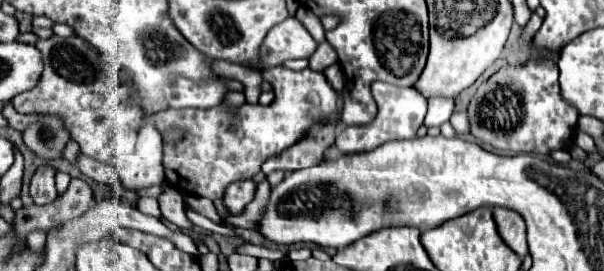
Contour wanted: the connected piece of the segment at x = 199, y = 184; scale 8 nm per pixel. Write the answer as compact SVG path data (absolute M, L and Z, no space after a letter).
M271 67L263 71L263 79L269 81L275 91L275 101L267 107L245 103L233 113L219 105L211 109L165 109L153 115L159 131L169 127L185 129L181 143L163 147L165 179L171 187L211 201L223 199L229 183L253 179L269 157L305 139L315 125L323 125L339 115L339 95L319 71L309 67L303 71Z

